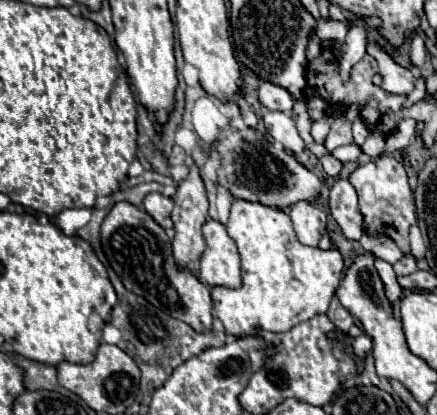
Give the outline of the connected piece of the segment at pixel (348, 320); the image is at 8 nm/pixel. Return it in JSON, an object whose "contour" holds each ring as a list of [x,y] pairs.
{"contour":[[[334,295],[334,299],[332,299],[332,303],[330,303],[330,309],[328,309],[328,313],[326,313],[330,319],[332,319],[332,323],[340,329],[340,331],[344,331],[344,333],[348,333],[348,329],[354,325],[354,317],[348,313],[348,309],[338,301],[338,297]]]}

